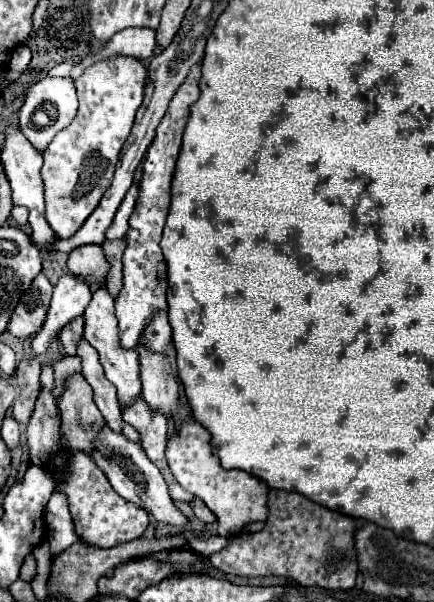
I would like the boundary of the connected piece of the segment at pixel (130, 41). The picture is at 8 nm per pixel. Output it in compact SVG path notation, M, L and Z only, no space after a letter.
M129 27L121 30L121 34L115 34L109 44L105 46L105 50L101 50L99 54L93 54L89 58L85 58L79 66L75 66L69 76L77 78L87 66L91 66L97 60L115 56L115 54L123 54L123 56L133 56L133 58L151 58L153 50L157 48L157 40L155 40L155 30L145 27Z

